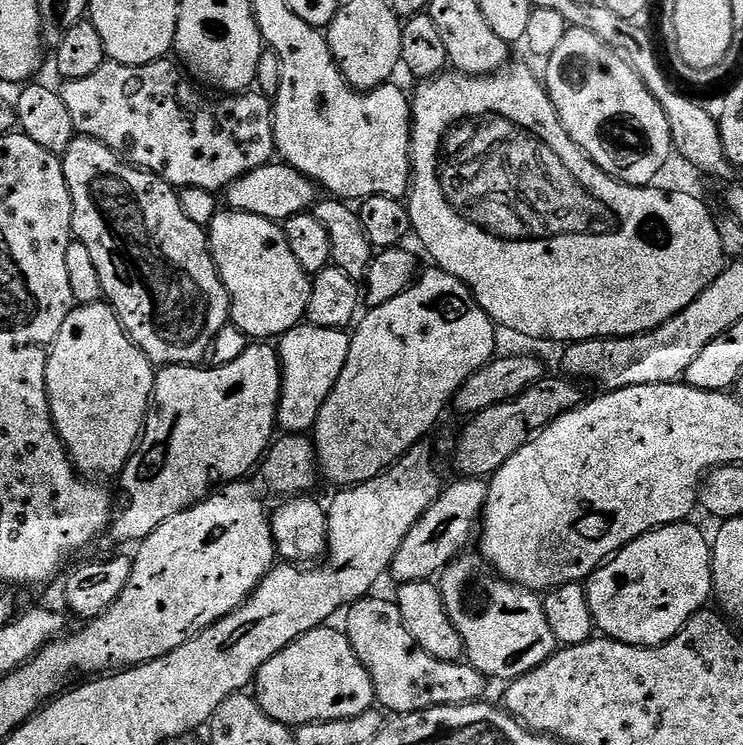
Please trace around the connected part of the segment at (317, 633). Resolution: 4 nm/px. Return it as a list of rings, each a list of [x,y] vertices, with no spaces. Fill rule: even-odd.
[[[321,626],[302,634],[290,646],[283,648],[270,662],[263,664],[254,681],[254,698],[258,706],[271,720],[289,726],[313,724],[323,720],[341,720],[354,718],[358,714],[369,711],[376,700],[376,691],[372,685],[370,674],[358,662],[358,654],[350,646],[348,637],[343,631],[332,629],[332,626]]]

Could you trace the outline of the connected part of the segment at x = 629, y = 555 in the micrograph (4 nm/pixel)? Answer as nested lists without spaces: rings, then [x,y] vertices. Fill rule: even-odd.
[[[681,522],[679,524],[667,524],[661,528],[656,528],[652,532],[647,532],[638,537],[634,542],[630,542],[623,550],[617,552],[611,560],[600,565],[586,581],[586,591],[588,594],[588,605],[590,606],[590,614],[595,631],[601,637],[617,640],[623,644],[630,646],[638,646],[639,648],[657,648],[659,644],[666,644],[670,638],[674,638],[686,626],[686,622],[690,622],[690,618],[696,615],[705,607],[704,604],[714,596],[712,586],[712,545],[709,537],[704,537],[698,529],[692,525],[692,522]]]

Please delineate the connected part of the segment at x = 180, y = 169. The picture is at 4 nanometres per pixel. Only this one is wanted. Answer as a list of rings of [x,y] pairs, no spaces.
[[[165,58],[142,66],[106,62],[86,78],[63,81],[58,91],[62,102],[66,102],[66,110],[70,110],[70,118],[79,135],[102,142],[117,152],[121,160],[127,160],[146,172],[153,172],[177,190],[201,188],[223,193],[235,180],[273,159],[276,152],[273,101],[259,96],[256,90],[216,98],[220,100],[207,100],[199,92],[201,89],[182,71],[181,65],[176,62],[171,64],[170,61]]]

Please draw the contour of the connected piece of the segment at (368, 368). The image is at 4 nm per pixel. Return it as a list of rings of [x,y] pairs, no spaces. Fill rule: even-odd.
[[[431,270],[419,277],[411,286],[402,294],[398,294],[398,298],[390,298],[390,302],[386,302],[377,308],[368,308],[367,311],[359,317],[358,323],[355,325],[356,332],[351,333],[352,345],[350,346],[350,354],[346,358],[346,366],[342,366],[342,374],[338,378],[338,382],[334,386],[334,390],[330,394],[330,398],[326,398],[326,402],[322,406],[322,410],[316,419],[316,427],[314,429],[314,443],[316,446],[316,463],[319,471],[335,486],[351,486],[353,484],[361,484],[370,478],[374,478],[379,472],[383,472],[385,468],[395,464],[405,452],[408,452],[414,445],[421,443],[425,439],[424,435],[435,426],[440,420],[440,415],[444,412],[444,407],[449,407],[450,401],[456,395],[457,390],[466,383],[480,368],[484,368],[497,355],[496,352],[496,332],[497,325],[492,323],[492,319],[487,316],[484,311],[476,304],[476,299],[472,297],[472,292],[458,278],[454,278],[450,274],[439,270]]]

